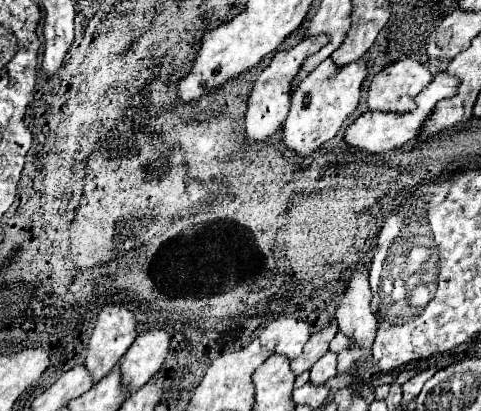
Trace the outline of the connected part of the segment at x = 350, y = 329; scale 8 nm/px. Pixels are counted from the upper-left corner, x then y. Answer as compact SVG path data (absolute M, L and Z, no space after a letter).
M357 269L351 279L347 281L347 289L339 299L339 307L335 311L339 331L351 337L351 345L359 345L367 355L371 349L371 337L377 329L377 318L369 309L371 303L371 289L369 269Z

